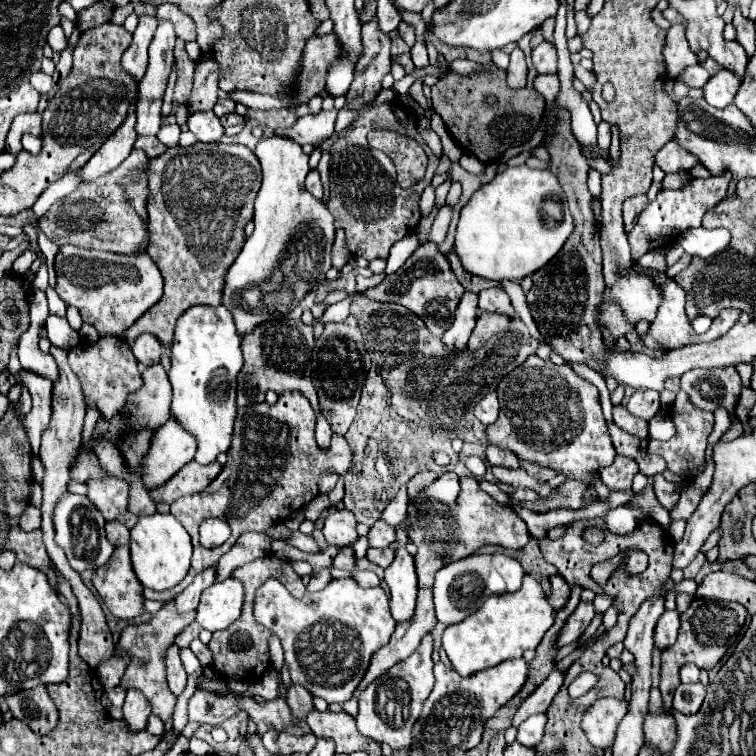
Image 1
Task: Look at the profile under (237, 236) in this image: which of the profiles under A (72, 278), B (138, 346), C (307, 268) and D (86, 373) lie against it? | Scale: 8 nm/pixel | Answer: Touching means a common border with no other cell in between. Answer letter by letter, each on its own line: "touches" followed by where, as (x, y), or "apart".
A: touches (162, 294)
B: touches (150, 333)
C: touches (260, 184)
D: touches (126, 340)

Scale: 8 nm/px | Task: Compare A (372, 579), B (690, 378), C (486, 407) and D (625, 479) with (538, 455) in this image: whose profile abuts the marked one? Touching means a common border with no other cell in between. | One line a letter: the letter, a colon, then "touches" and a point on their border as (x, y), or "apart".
A: apart
B: apart
C: touches (499, 409)
D: touches (606, 465)

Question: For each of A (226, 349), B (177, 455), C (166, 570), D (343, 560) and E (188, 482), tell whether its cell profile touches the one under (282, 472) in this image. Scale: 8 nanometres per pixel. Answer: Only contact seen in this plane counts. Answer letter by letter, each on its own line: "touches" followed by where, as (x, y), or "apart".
A: touches (232, 429)
B: apart
C: touches (190, 560)
D: apart
E: touches (197, 491)

